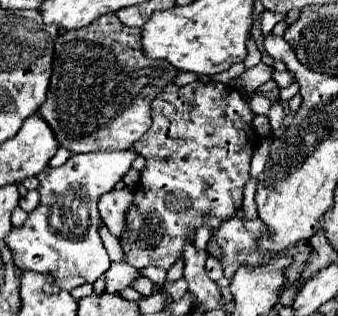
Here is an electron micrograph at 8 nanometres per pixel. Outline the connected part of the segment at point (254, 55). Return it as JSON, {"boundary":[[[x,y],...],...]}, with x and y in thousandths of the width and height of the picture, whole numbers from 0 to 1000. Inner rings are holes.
{"boundary":[[[737,104],[737,123],[731,123],[731,180],[725,180],[719,206],[737,218],[737,212],[754,212],[766,193],[772,193],[772,168],[766,168],[766,155],[760,155],[743,104]]]}

